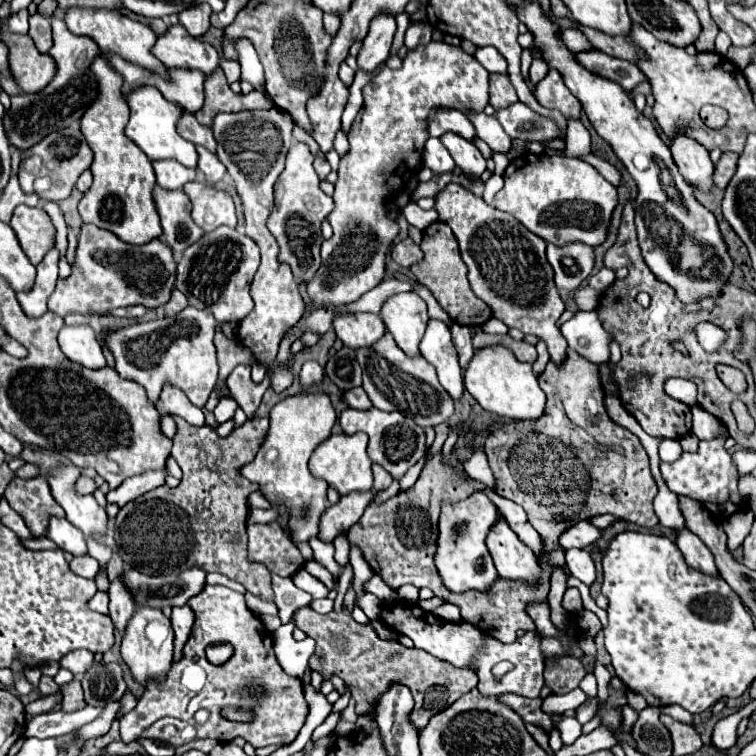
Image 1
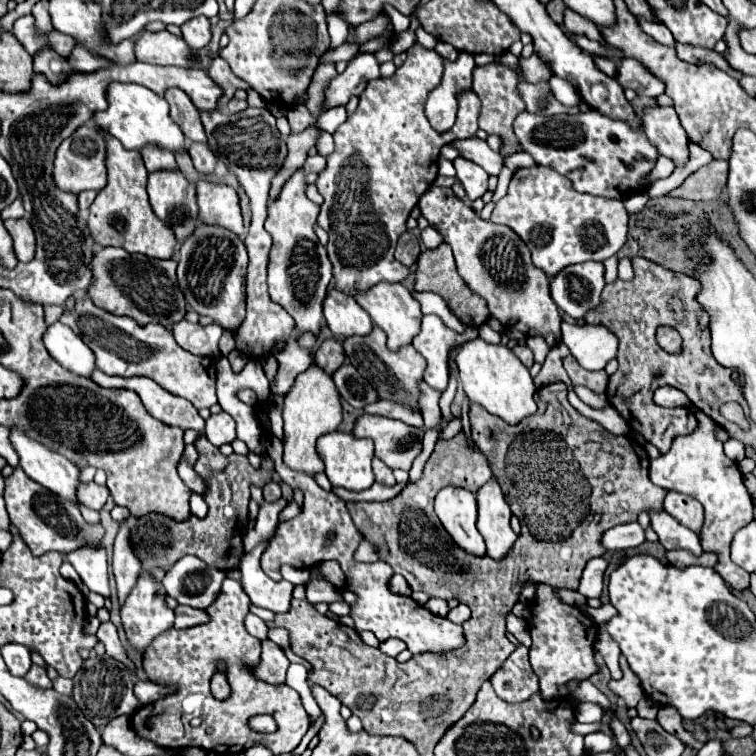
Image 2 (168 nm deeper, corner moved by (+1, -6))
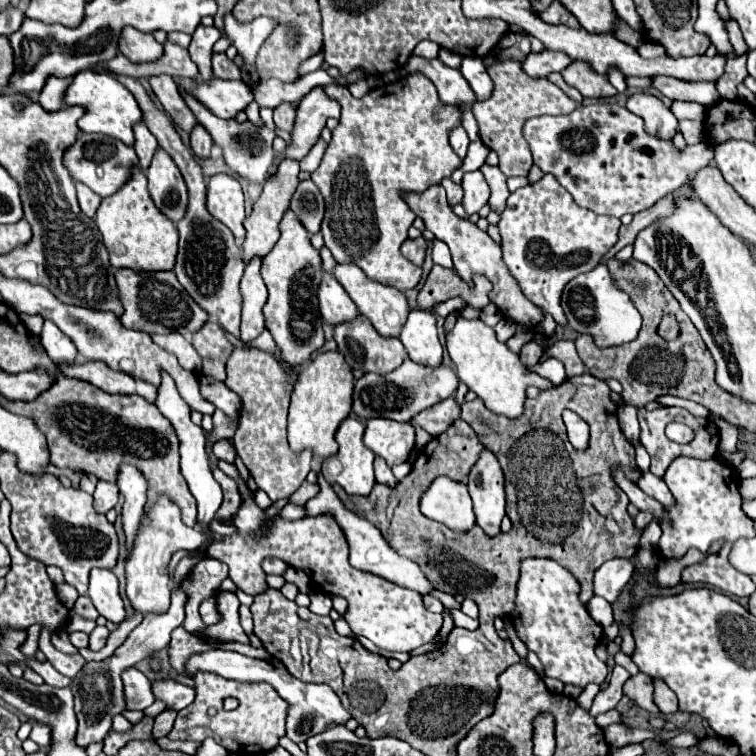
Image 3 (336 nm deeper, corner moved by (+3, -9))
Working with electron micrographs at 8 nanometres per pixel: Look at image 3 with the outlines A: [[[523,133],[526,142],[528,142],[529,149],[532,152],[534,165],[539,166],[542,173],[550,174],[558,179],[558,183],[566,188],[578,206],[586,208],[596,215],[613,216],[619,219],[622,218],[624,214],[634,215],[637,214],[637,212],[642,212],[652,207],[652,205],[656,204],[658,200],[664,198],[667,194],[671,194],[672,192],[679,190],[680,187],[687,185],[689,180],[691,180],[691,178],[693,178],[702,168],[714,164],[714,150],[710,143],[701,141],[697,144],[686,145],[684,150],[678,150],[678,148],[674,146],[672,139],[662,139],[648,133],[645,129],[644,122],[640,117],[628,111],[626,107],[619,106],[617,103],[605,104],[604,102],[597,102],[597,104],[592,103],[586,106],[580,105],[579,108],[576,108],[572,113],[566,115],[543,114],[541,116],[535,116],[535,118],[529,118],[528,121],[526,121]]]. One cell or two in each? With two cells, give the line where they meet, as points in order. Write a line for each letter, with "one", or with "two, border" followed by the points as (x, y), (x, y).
A: one

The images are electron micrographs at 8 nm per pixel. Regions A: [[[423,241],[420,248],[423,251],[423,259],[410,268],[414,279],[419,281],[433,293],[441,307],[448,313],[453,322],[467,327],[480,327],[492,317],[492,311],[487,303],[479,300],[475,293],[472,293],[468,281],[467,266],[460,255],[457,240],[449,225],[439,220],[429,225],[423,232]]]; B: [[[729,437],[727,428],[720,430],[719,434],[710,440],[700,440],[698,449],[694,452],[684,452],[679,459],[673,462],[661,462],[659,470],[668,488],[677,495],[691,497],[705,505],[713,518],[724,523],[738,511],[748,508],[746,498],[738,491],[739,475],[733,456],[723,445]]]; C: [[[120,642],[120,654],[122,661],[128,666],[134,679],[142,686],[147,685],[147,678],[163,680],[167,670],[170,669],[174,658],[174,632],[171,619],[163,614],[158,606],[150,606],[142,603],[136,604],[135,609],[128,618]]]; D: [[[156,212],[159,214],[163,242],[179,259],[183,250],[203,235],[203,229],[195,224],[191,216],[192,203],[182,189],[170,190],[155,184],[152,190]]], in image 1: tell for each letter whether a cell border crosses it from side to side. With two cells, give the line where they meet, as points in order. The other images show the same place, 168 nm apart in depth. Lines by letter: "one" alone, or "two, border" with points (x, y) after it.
A: one
B: one
C: one
D: one

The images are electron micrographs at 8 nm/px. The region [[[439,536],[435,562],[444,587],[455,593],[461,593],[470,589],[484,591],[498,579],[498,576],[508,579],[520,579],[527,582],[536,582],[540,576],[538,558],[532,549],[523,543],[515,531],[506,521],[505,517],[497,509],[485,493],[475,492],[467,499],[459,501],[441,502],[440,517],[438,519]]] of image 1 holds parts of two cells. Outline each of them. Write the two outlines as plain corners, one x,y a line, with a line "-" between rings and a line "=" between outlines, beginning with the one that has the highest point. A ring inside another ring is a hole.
475,492
467,499
441,502
439,536
435,562
444,587
455,593
470,589
484,591
498,579
485,539
500,512
485,493
=
499,514
494,525
488,530
485,542
498,576
527,582
538,580
538,558
532,549
519,539
502,514

